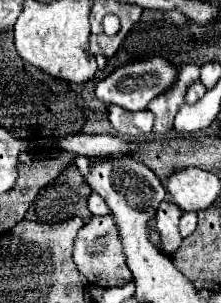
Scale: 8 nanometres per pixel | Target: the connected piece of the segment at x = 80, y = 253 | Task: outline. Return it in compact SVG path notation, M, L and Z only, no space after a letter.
M103 215L103 217L93 217L87 225L81 227L75 239L75 251L73 251L73 261L77 269L87 277L91 285L97 287L123 287L125 283L133 281L133 275L129 273L129 267L125 265L125 253L123 245L119 239L119 233L115 235L115 221L113 215Z

